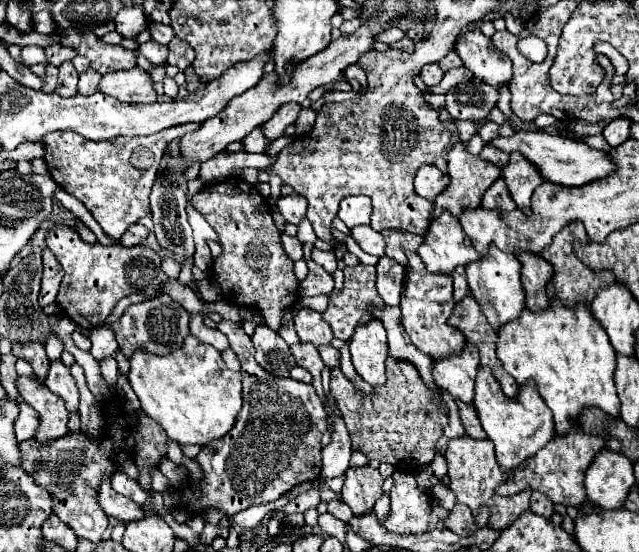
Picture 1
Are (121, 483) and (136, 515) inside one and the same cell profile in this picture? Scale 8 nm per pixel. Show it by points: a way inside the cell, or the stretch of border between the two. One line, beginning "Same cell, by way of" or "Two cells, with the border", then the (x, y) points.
Two cells, with the border (110, 477), (112, 489), (116, 493), (143, 505)

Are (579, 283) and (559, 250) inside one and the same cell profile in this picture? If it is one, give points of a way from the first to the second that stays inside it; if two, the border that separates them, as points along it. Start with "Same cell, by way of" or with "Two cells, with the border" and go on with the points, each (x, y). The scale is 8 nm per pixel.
Same cell, by way of (563, 269)

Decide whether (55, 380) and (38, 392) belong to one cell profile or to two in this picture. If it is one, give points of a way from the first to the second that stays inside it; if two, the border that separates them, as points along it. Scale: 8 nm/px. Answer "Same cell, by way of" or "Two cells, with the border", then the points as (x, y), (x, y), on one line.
Two cells, with the border (44, 382), (50, 391), (53, 391), (64, 400), (66, 409), (69, 412)

